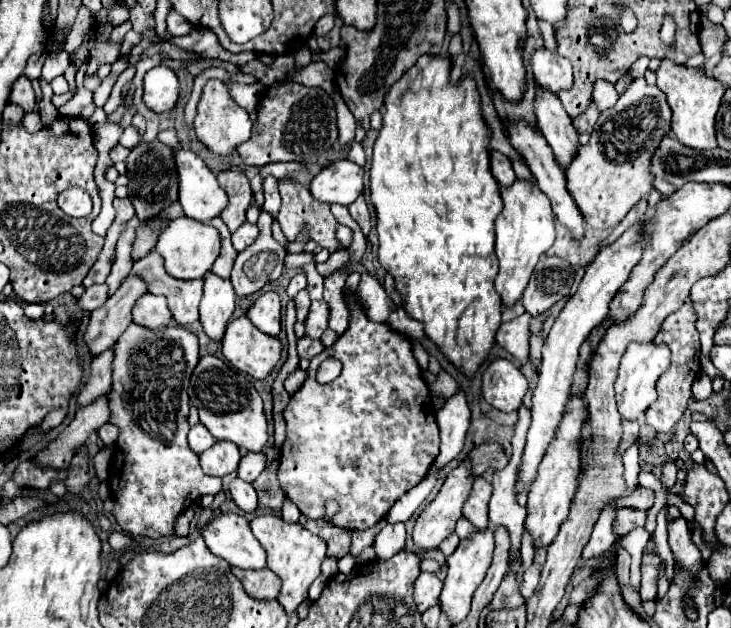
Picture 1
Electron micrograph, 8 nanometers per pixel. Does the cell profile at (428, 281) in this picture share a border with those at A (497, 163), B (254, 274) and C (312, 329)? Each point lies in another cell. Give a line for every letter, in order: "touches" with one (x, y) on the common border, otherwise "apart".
A: touches (491, 171)
B: apart
C: apart

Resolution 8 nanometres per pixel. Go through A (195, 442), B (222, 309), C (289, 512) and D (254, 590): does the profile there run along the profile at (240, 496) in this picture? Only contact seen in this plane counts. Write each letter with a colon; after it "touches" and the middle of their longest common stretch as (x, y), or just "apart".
A: apart
B: apart
C: apart
D: apart

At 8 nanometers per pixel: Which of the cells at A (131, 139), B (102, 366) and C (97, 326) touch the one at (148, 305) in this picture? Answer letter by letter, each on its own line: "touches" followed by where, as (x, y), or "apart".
A: apart
B: apart
C: touches (133, 305)

